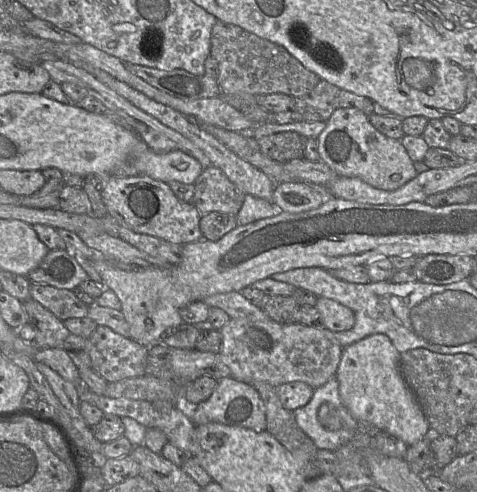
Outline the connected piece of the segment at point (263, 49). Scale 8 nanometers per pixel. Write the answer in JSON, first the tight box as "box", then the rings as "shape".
{"box":[210,19,321,97],"shape":[[[219,19],[211,32],[210,56],[218,62],[221,95],[283,93],[301,97],[311,92],[321,80],[284,46]]]}

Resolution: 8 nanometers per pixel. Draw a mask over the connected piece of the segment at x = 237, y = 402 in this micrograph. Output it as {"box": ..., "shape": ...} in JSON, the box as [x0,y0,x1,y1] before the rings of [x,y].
{"box":[187,376,266,432],"shape":[[[231,376],[218,380],[211,396],[196,406],[189,406],[187,411],[194,425],[216,422],[232,427],[245,427],[256,432],[266,430],[265,408],[259,393],[252,385]]]}

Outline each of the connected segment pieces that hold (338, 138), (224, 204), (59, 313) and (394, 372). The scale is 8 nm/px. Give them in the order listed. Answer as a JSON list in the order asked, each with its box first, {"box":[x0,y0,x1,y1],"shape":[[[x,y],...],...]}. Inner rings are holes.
[{"box":[317,108,418,191],"shape":[[[337,108],[317,140],[320,160],[339,176],[358,177],[375,188],[393,191],[418,174],[401,141],[379,132],[357,108]]]},{"box":[191,165,245,216],"shape":[[[210,165],[195,181],[191,203],[202,216],[210,212],[236,216],[244,198],[245,194],[219,168]]]},{"box":[30,283,88,321],"shape":[[[30,283],[30,296],[61,321],[86,317],[88,313],[88,306],[71,290]]]},{"box":[336,334,430,446],"shape":[[[372,334],[343,348],[336,378],[341,400],[354,419],[372,424],[411,446],[425,437],[430,426],[402,377],[400,359],[401,353],[388,336]]]}]

